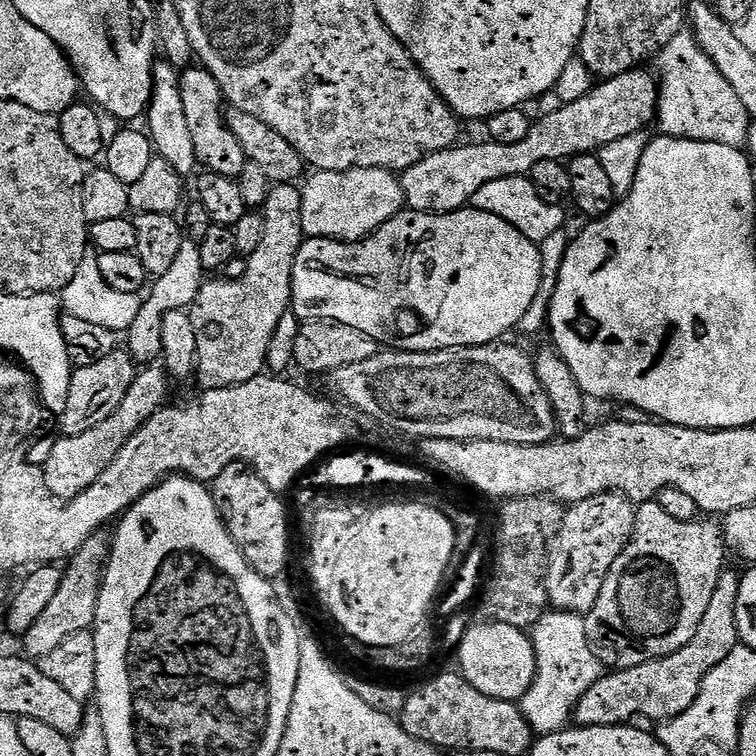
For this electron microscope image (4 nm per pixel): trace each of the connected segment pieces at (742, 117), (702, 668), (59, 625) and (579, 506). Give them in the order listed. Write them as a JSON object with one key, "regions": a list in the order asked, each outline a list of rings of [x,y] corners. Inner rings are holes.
{"regions":[[[[681,30],[677,33],[674,39],[655,57],[655,64],[660,85],[658,125],[660,124],[659,131],[663,135],[683,140],[718,142],[722,146],[738,149],[743,149],[747,145],[750,117],[746,106],[742,106],[742,98],[738,98],[738,94],[734,94],[734,86],[730,86],[726,82],[726,78],[722,78],[718,66],[714,66],[714,62],[700,48],[700,43],[691,31]]],[[[725,570],[718,578],[718,587],[710,598],[710,607],[706,609],[706,615],[702,618],[702,626],[698,626],[698,634],[682,646],[682,650],[674,650],[674,654],[654,658],[650,662],[642,662],[633,668],[605,671],[604,675],[582,694],[574,713],[574,720],[579,727],[593,728],[594,726],[614,726],[615,724],[628,724],[635,716],[645,716],[648,720],[663,722],[673,720],[678,714],[690,710],[700,693],[702,682],[718,662],[730,658],[730,650],[734,650],[740,643],[738,634],[738,622],[736,621],[736,607],[738,606],[738,586],[740,585],[741,573],[739,571]]],[[[107,531],[95,532],[78,551],[63,565],[64,573],[60,576],[60,585],[52,592],[48,601],[36,613],[34,626],[22,633],[23,651],[32,658],[43,658],[57,646],[62,646],[70,634],[87,632],[96,623],[100,588],[104,584],[104,567],[108,564],[110,536]]],[[[603,492],[594,498],[586,498],[571,505],[565,511],[562,530],[552,549],[552,561],[548,567],[548,603],[553,609],[586,614],[594,606],[594,602],[598,602],[598,594],[602,594],[602,582],[606,582],[610,566],[614,566],[618,554],[622,554],[622,550],[632,540],[636,510],[637,505],[621,496],[619,492]]]]}

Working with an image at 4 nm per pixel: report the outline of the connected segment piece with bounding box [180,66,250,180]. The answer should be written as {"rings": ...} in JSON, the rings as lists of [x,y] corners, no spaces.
{"rings":[[[203,66],[185,68],[180,72],[182,102],[185,103],[187,128],[191,141],[194,142],[194,154],[197,165],[201,169],[235,180],[250,161],[238,146],[238,138],[234,138],[234,130],[230,130],[226,119],[226,104],[218,82],[214,82],[214,74],[210,74]]]}

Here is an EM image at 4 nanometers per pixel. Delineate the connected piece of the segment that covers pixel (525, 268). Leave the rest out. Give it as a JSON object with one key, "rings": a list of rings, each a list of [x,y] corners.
{"rings":[[[465,206],[458,212],[414,212],[405,210],[398,213],[390,222],[386,222],[376,232],[362,240],[349,242],[347,240],[318,240],[305,239],[298,250],[294,262],[292,275],[292,302],[290,311],[296,315],[297,320],[307,322],[310,320],[333,320],[342,326],[354,326],[354,330],[362,330],[362,334],[370,334],[377,345],[387,346],[392,350],[402,352],[437,352],[451,348],[469,348],[494,344],[505,339],[504,336],[512,327],[520,324],[522,314],[530,310],[534,298],[542,282],[542,258],[540,257],[539,243],[531,241],[515,229],[510,223],[494,214],[484,213],[478,209]]]}

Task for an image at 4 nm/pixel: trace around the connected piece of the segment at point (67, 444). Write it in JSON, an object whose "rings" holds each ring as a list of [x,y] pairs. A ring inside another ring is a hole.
{"rings":[[[141,367],[132,380],[130,390],[126,390],[126,398],[122,398],[118,410],[114,410],[114,414],[110,414],[106,422],[98,422],[98,426],[90,426],[90,430],[82,430],[82,434],[77,436],[61,435],[60,441],[52,444],[50,458],[46,458],[42,466],[48,489],[58,498],[69,500],[82,494],[82,490],[86,490],[94,482],[98,482],[98,474],[102,474],[102,470],[106,470],[106,466],[114,462],[118,450],[122,450],[122,446],[130,442],[133,434],[159,408],[169,403],[168,380],[170,381],[169,373],[163,367]]]}

